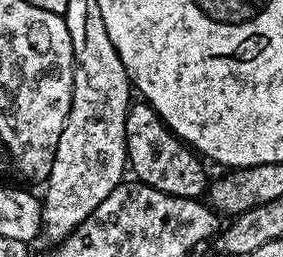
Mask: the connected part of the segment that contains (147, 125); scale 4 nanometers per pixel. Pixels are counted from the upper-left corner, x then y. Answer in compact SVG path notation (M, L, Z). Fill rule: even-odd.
M135 102L129 106L126 119L126 145L129 168L139 182L158 189L159 192L168 193L171 196L186 197L187 199L200 199L206 191L206 178L204 179L205 164L198 158L197 152L187 144L179 142L178 138L160 119L160 115L147 103Z

